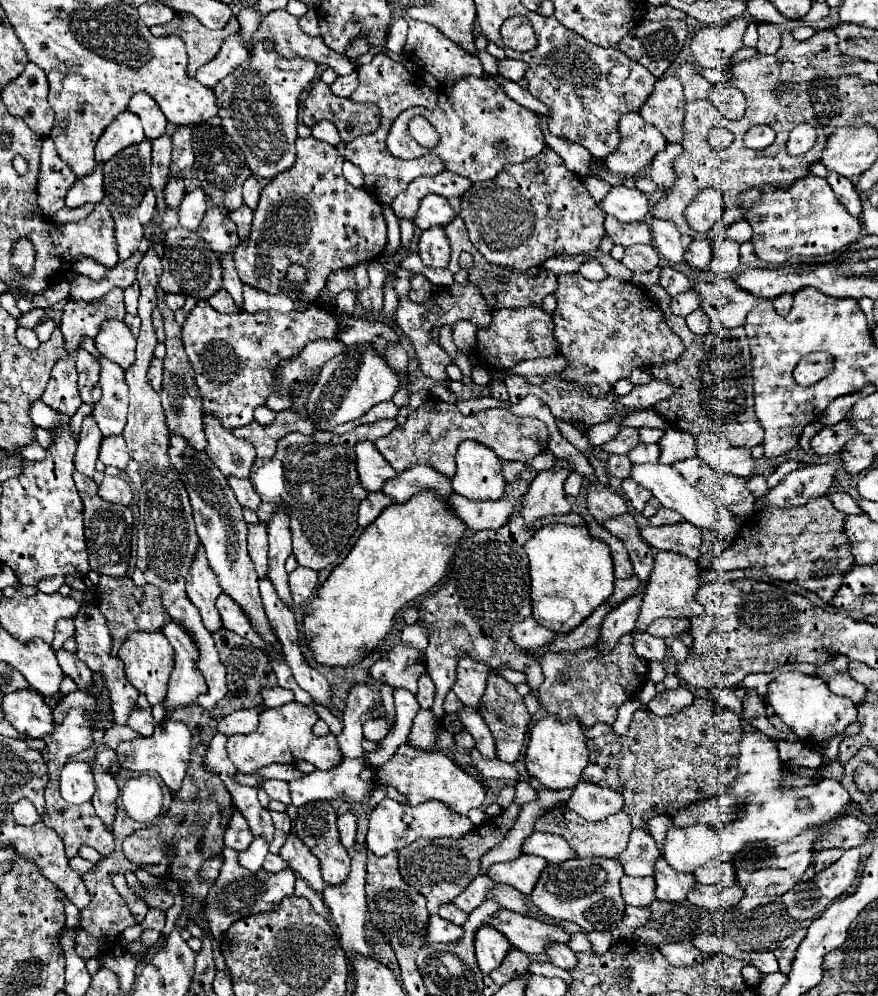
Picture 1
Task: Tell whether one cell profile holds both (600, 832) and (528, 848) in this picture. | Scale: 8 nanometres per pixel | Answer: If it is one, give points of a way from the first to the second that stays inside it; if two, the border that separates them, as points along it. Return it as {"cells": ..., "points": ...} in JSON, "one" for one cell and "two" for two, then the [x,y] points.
{"cells":"two","points":[[534,832],[552,833],[556,836],[560,835],[568,843],[568,846],[571,847],[572,852],[576,855],[576,858]]}

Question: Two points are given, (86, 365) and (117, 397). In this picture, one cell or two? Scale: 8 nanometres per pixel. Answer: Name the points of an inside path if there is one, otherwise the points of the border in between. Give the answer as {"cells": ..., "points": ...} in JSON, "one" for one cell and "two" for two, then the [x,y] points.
{"cells":"two","points":[[94,404],[97,403],[97,401],[99,401],[102,395],[102,389],[100,386],[100,363],[98,358]]}

